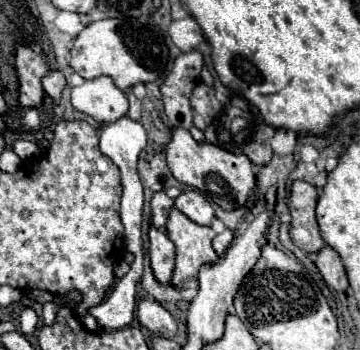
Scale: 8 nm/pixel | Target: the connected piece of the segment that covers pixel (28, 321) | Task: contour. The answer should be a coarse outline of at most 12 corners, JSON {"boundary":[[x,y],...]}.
{"boundary":[[33,308],[21,312],[21,332],[37,330],[37,314]]}

